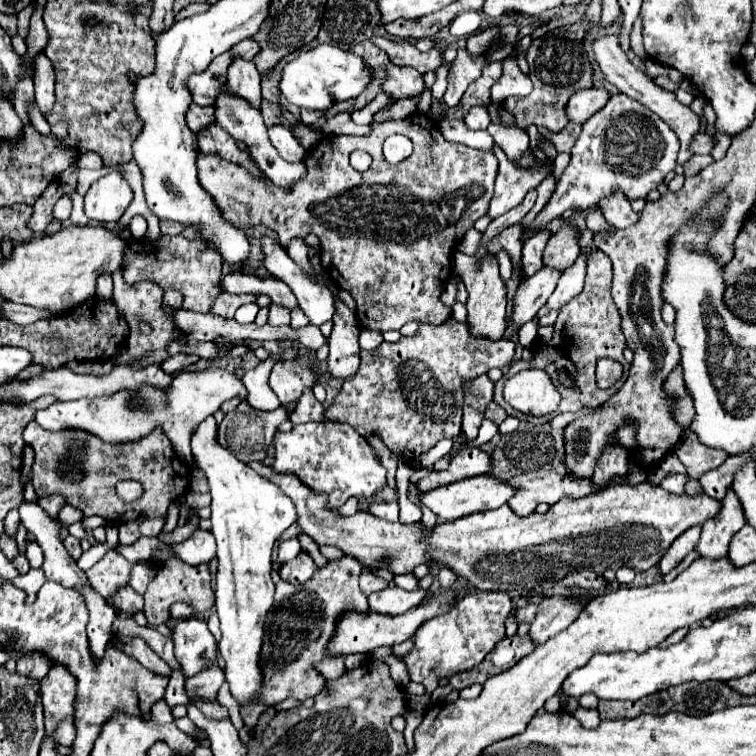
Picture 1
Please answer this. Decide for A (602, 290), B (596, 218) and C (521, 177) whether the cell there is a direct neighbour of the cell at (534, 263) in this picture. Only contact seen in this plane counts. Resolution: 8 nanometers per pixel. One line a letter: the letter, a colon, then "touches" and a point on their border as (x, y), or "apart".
A: apart
B: apart
C: apart

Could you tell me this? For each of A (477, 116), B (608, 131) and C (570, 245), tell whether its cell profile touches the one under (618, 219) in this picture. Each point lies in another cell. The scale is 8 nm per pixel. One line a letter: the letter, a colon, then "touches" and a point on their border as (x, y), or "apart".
A: apart
B: touches (610, 194)
C: apart

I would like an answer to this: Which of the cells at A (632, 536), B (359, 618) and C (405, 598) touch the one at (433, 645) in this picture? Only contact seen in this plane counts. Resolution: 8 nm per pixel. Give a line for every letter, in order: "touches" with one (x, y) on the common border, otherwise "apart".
A: touches (489, 591)
B: touches (433, 616)
C: apart

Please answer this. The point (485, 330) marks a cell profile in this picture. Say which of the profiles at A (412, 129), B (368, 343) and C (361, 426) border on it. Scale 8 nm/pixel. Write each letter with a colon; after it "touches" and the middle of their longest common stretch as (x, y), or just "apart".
A: touches (451, 261)
B: apart
C: touches (480, 338)

